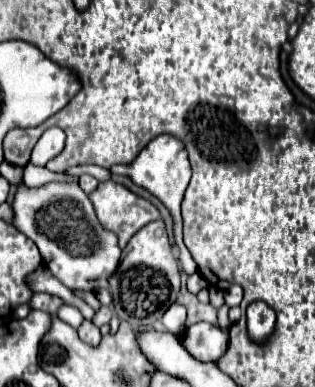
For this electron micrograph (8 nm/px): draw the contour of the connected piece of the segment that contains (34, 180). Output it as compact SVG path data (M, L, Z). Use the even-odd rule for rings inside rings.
M26 164L26 170L24 170L24 180L26 180L26 186L40 186L40 184L48 184L48 182L78 182L78 178L68 178L66 174L54 174L50 172L48 168L38 168L34 164Z

